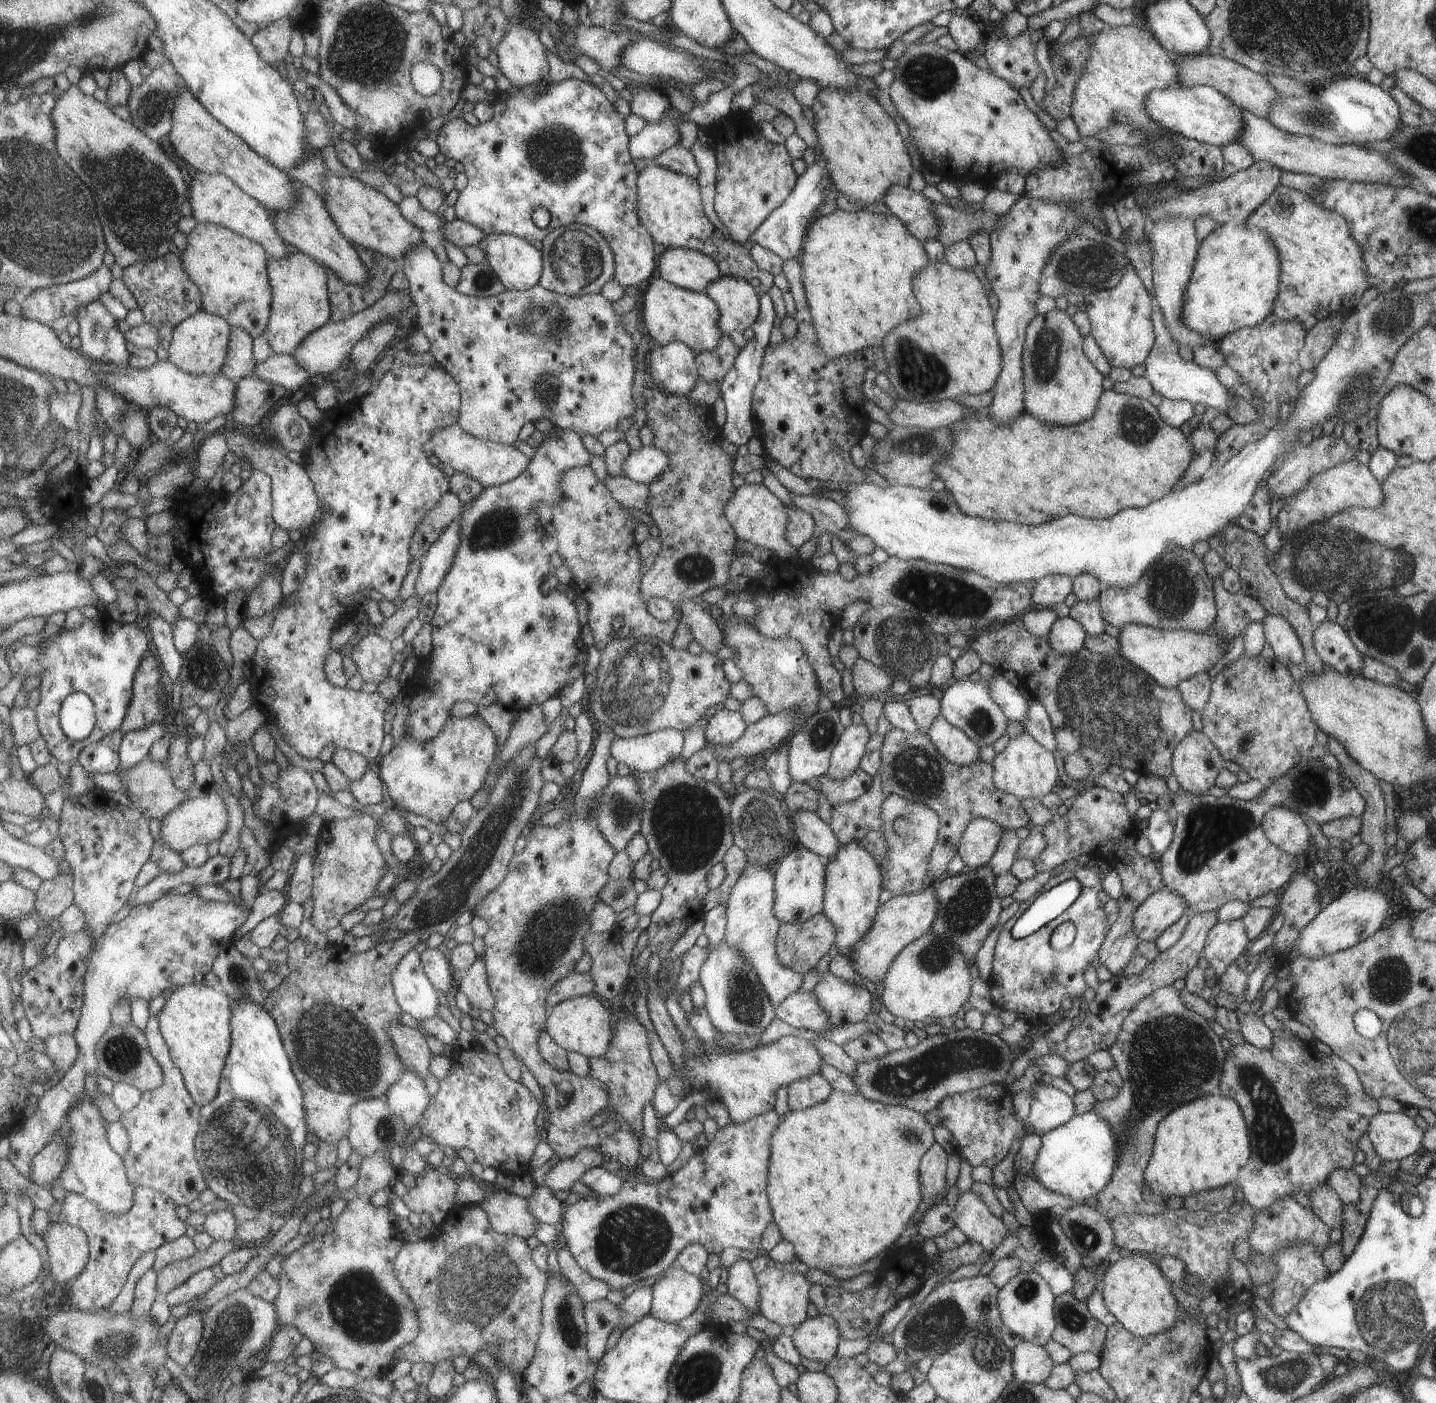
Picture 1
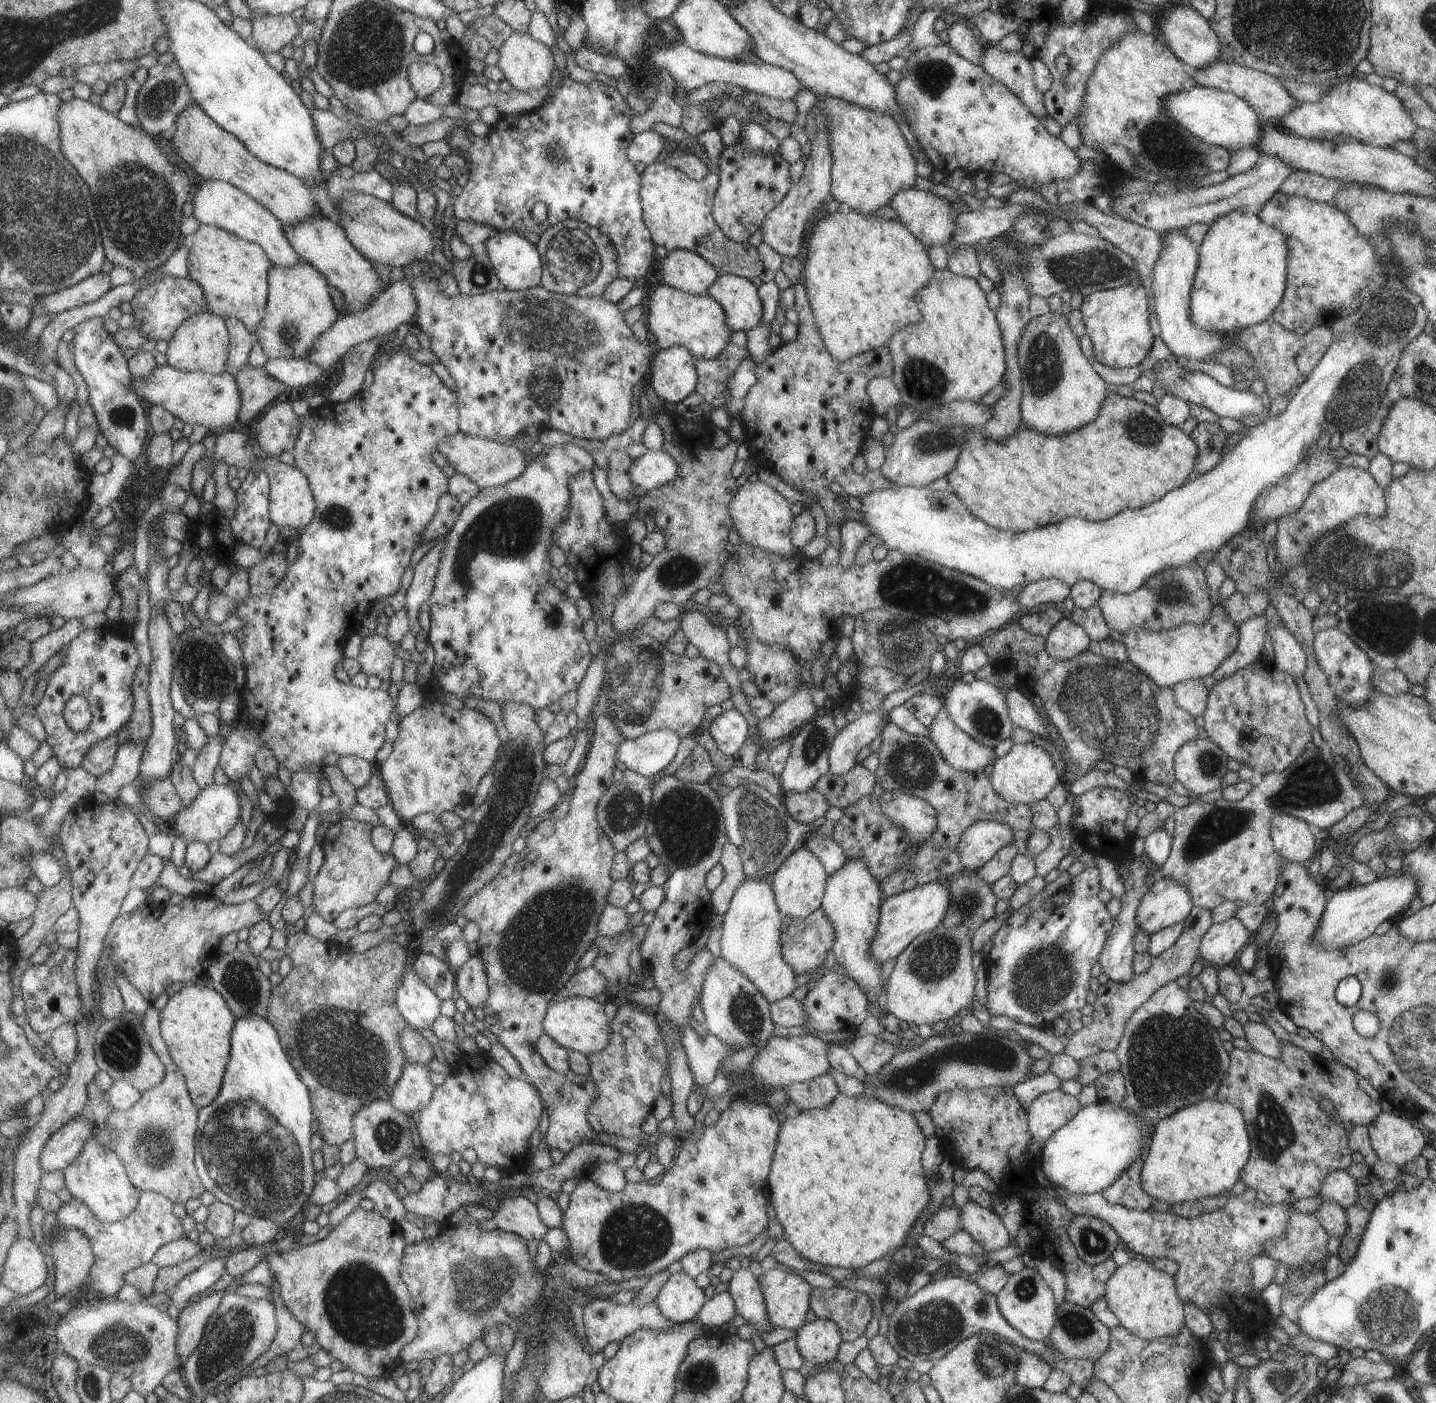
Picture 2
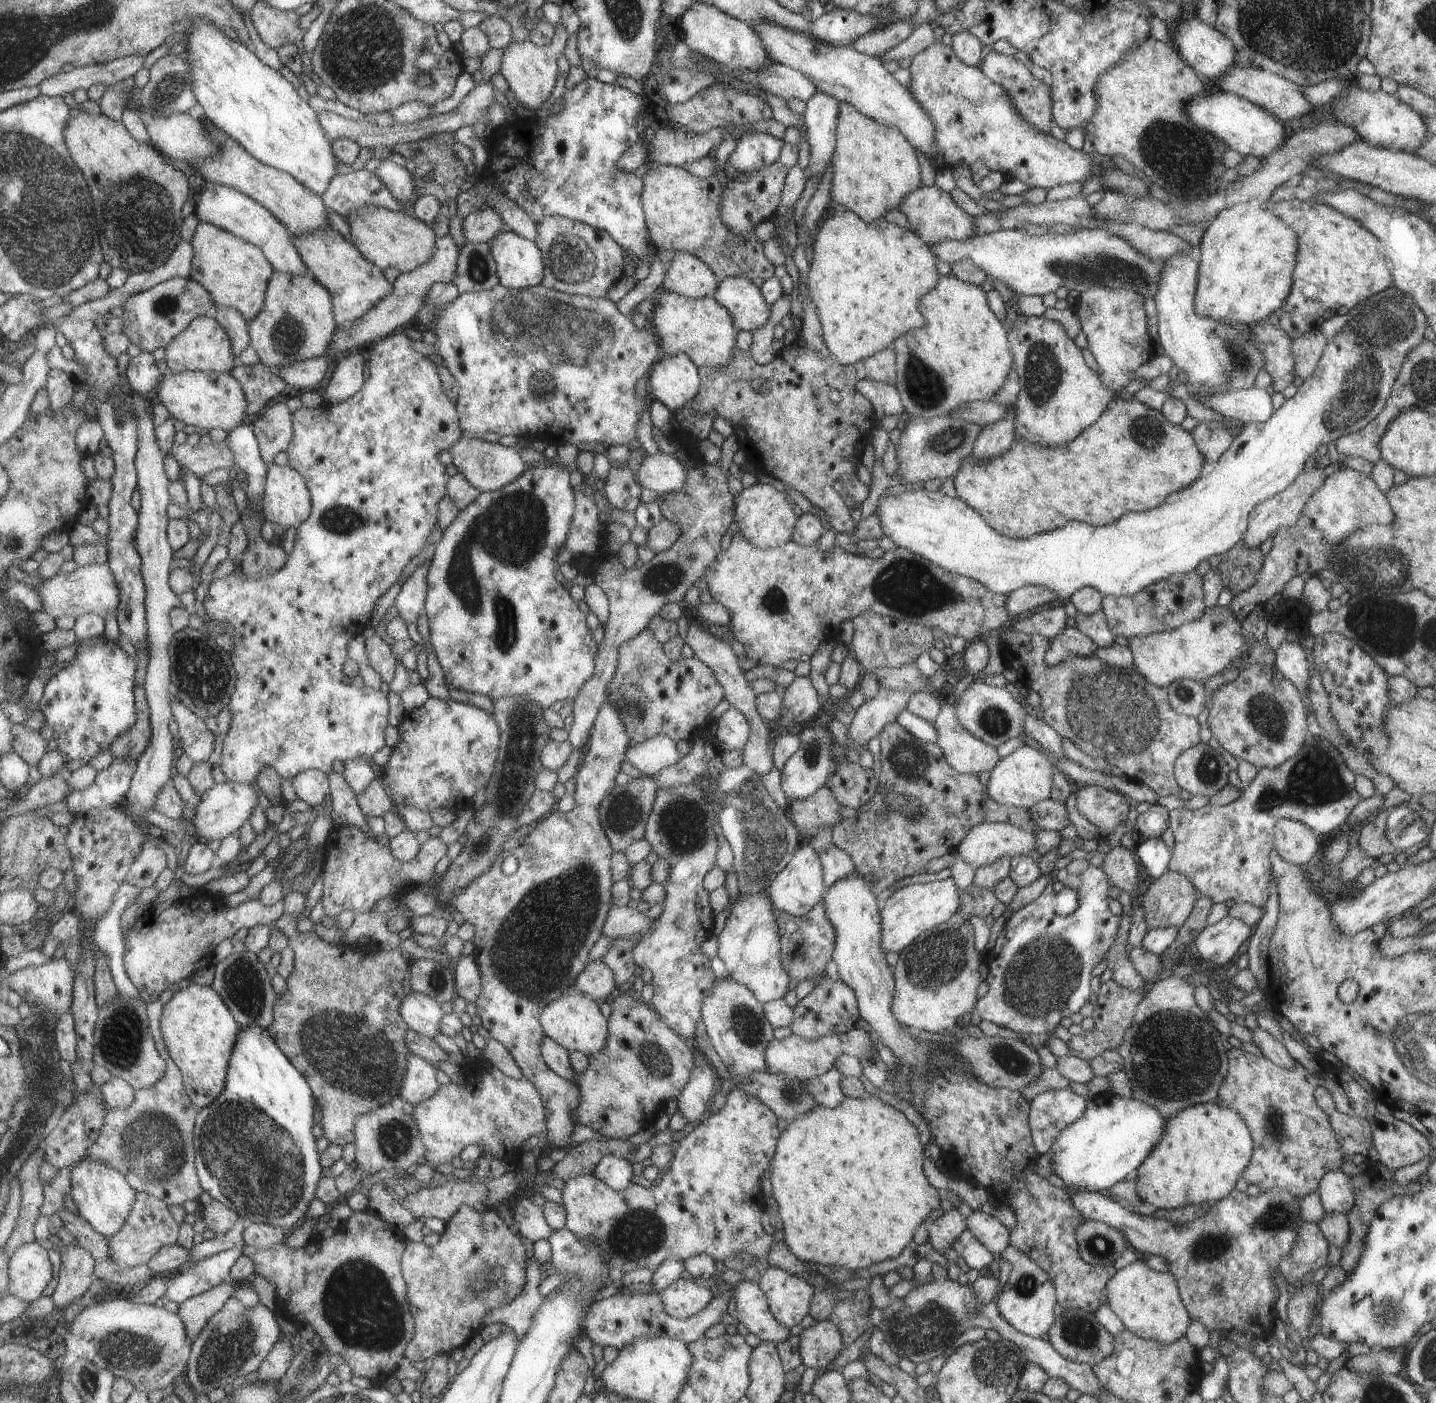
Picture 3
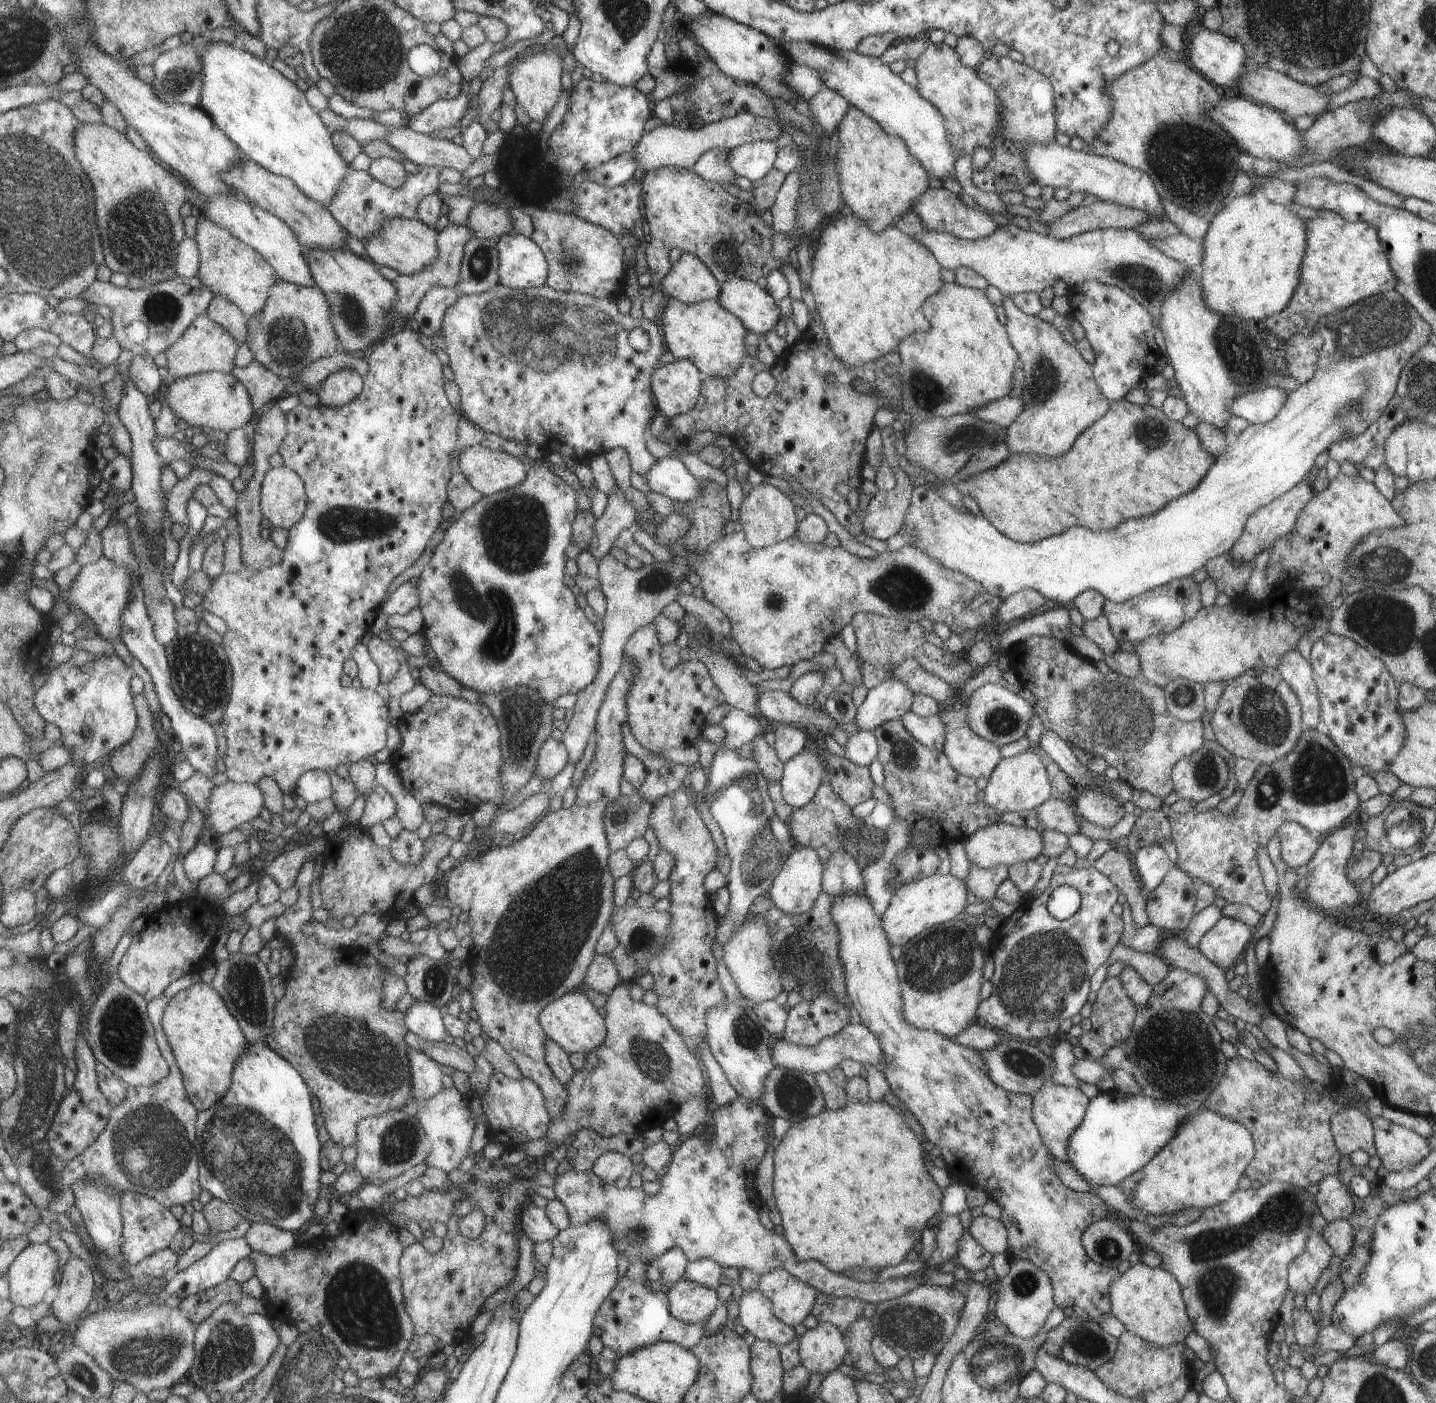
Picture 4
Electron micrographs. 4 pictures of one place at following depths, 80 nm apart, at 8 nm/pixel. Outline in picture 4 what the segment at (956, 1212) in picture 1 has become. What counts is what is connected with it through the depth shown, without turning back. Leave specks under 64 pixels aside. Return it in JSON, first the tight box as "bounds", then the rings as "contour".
{"bounds":[968,1215,1008,1255],"contour":[[[981,1215],[972,1218],[968,1233],[991,1255],[1007,1253],[1008,1232],[1003,1222]]]}

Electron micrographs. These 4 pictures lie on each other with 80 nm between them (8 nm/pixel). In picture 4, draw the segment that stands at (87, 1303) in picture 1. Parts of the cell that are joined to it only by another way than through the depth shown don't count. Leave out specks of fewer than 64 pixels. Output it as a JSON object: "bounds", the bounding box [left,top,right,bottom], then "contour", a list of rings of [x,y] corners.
{"bounds":[121,1192,182,1264],"contour":[[[125,1192],[121,1198],[121,1210],[123,1210],[125,1236],[123,1254],[129,1264],[140,1264],[149,1256],[170,1248],[175,1234],[182,1228],[170,1207],[165,1207],[155,1198],[144,1194]]]}

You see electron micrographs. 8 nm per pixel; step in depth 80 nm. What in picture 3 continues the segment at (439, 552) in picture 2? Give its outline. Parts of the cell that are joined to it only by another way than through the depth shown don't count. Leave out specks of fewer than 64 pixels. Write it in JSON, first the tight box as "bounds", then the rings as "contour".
{"bounds":[392,559,431,648],"contour":[[[431,559],[418,566],[415,571],[403,582],[398,594],[392,602],[398,614],[398,620],[405,620],[403,624],[409,630],[409,638],[414,644],[424,648],[424,641],[416,629],[416,622],[425,609],[427,603],[427,574],[431,568]]]}

